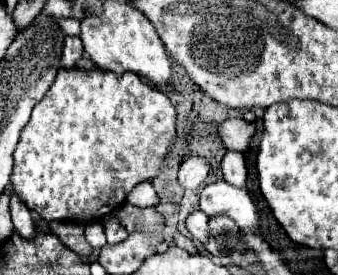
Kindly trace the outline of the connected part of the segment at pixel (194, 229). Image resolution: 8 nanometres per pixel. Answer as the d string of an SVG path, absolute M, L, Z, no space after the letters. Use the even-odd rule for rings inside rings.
M201 210L189 214L189 218L187 218L187 230L199 242L207 242L207 236L209 236L209 216L203 214Z

